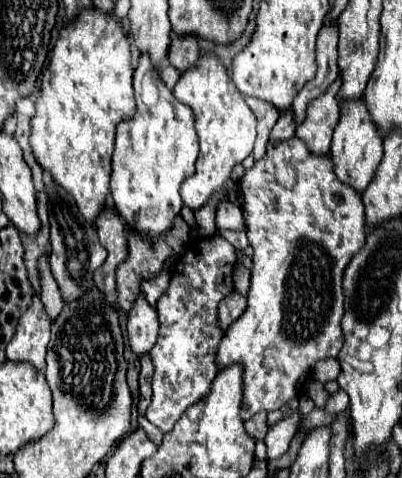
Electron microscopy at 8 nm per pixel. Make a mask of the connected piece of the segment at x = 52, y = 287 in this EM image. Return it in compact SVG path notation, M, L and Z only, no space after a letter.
M45 256L39 260L39 270L41 270L41 302L43 302L49 318L55 320L57 314L61 314L61 310L63 310L63 300L61 300L57 282L51 276L49 260Z

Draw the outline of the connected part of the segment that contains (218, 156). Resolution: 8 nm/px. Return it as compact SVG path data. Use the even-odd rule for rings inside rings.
M201 56L199 66L195 70L185 72L173 94L179 102L189 106L195 116L197 136L199 136L199 158L197 170L191 178L181 186L183 204L191 210L199 210L205 206L215 194L223 194L225 182L231 178L231 172L237 164L241 164L253 150L255 142L255 116L245 104L241 92L235 88L231 76L225 66L215 56Z

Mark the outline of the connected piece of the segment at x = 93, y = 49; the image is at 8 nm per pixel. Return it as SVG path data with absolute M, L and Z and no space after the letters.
M83 10L71 26L59 32L59 40L51 52L51 62L45 68L45 74L41 74L41 92L35 110L37 112L31 118L29 136L33 156L37 164L73 196L79 212L93 226L109 200L113 134L117 122L123 122L135 110L131 48L127 36L121 30L121 24L111 14L103 14L99 10Z

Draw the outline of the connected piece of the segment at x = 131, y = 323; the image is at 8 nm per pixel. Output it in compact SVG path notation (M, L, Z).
M139 294L127 320L127 338L131 352L137 354L139 358L143 354L149 354L149 350L157 340L157 330L159 330L157 310L145 302L143 294Z

